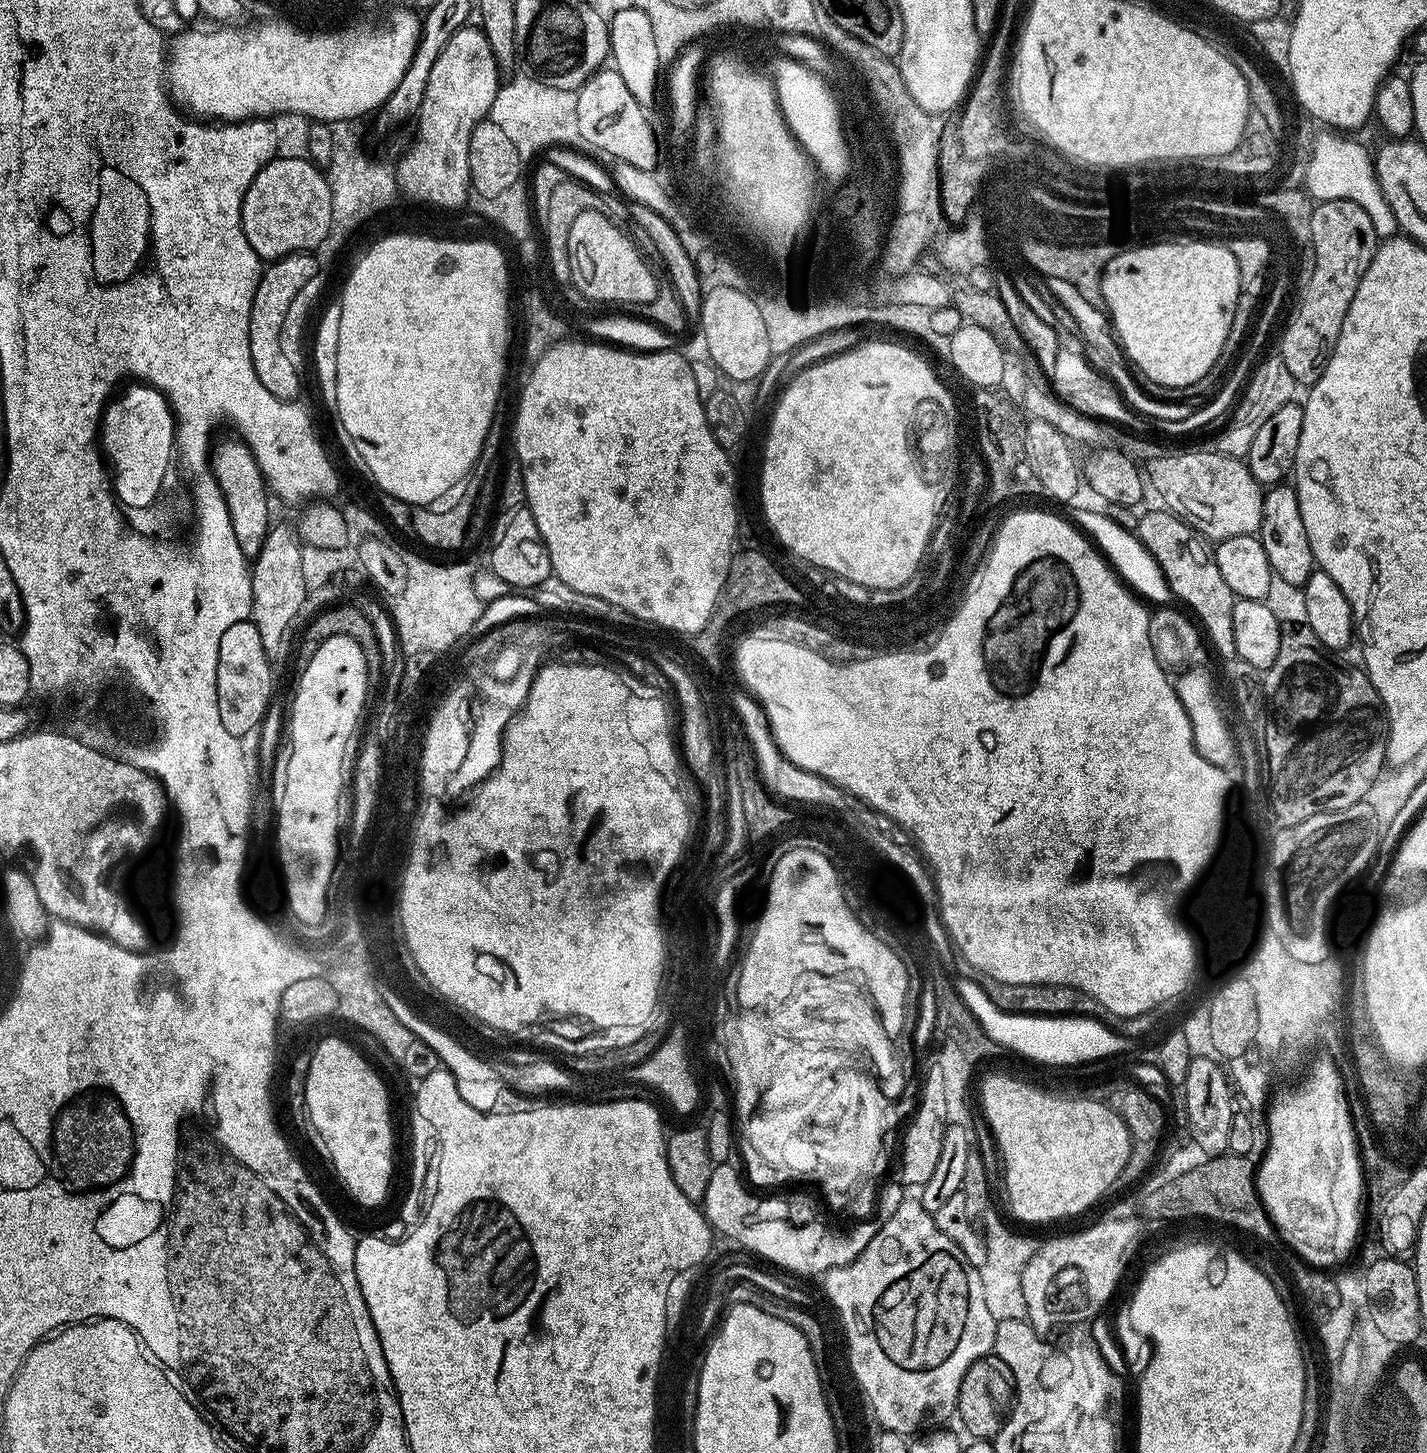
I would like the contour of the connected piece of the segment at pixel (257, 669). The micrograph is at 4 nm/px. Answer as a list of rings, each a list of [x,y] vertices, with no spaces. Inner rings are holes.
[[[251,619],[234,622],[226,634],[222,634],[222,642],[218,642],[218,670],[216,671],[216,689],[218,690],[218,714],[222,718],[222,726],[230,730],[230,734],[241,738],[255,733],[261,727],[272,698],[272,666],[263,649],[262,637]]]

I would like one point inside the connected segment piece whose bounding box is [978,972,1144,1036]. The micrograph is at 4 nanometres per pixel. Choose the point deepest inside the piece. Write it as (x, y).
(1053, 1000)

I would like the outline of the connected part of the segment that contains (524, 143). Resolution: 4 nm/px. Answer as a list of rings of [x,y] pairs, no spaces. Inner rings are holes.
[[[523,72],[508,83],[503,83],[496,94],[488,115],[496,126],[501,127],[505,135],[519,154],[522,162],[528,162],[534,152],[541,152],[552,145],[563,143],[565,122],[574,124],[577,120],[575,93],[560,91],[557,87],[547,86],[544,82]]]

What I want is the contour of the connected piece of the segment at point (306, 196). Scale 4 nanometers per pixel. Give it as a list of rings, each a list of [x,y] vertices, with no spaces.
[[[277,155],[258,170],[254,182],[250,182],[250,190],[246,190],[242,202],[242,230],[246,234],[246,242],[258,253],[261,261],[281,260],[283,256],[308,254],[323,241],[327,241],[330,230],[330,186],[325,173],[317,165],[305,157],[288,158]]]

